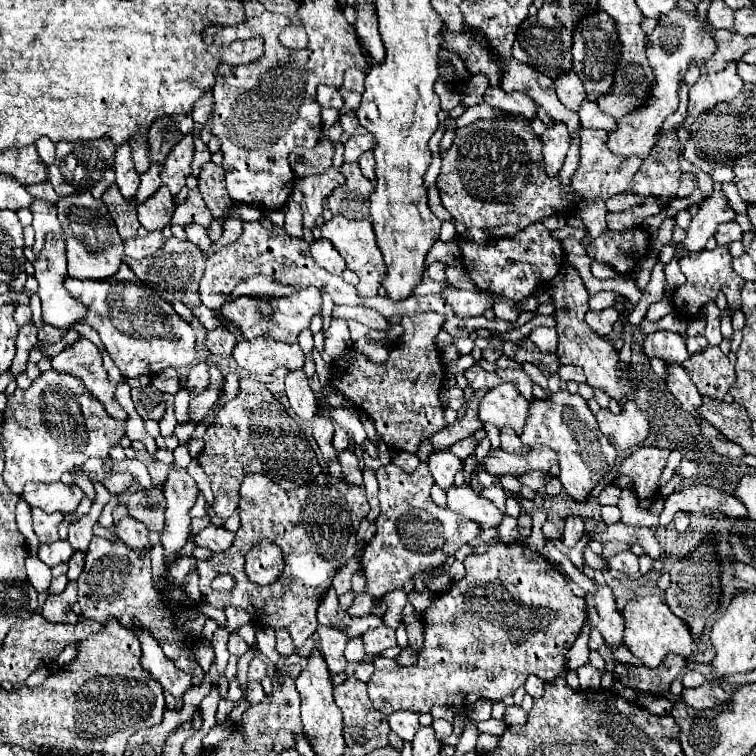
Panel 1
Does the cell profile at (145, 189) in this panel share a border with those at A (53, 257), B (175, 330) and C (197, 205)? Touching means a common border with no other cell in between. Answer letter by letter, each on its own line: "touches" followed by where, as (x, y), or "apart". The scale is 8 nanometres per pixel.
A: apart
B: apart
C: apart

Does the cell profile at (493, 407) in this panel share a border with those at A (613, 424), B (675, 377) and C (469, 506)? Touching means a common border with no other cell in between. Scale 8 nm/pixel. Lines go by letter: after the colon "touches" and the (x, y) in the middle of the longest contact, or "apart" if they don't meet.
A: apart
B: apart
C: apart

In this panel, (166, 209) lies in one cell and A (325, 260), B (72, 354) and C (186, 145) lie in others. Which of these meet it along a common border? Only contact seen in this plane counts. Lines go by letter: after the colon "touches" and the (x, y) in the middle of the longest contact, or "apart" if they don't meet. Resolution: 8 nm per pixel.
A: apart
B: apart
C: touches (168, 189)

